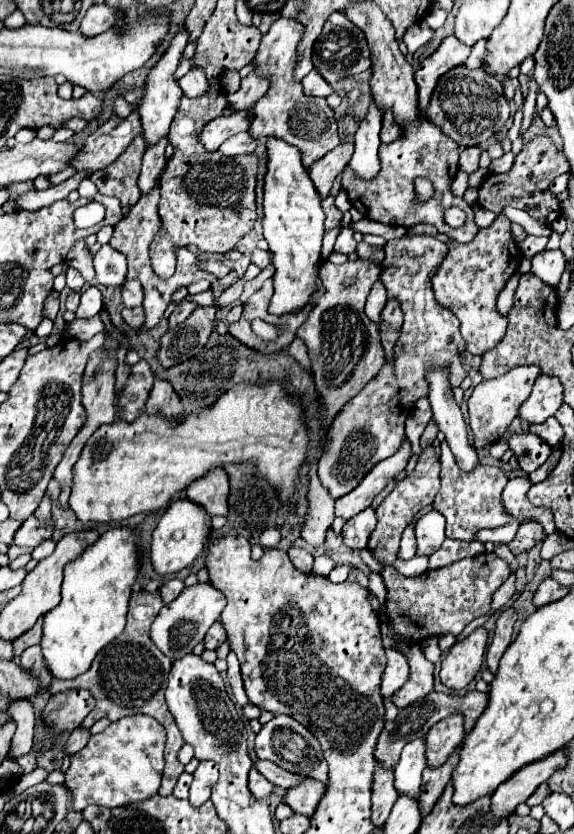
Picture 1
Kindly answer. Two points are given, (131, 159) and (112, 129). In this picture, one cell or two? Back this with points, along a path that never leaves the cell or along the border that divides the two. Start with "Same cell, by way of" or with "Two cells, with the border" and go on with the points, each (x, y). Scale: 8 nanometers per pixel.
Two cells, with the border (89, 175), (108, 167), (115, 159), (118, 159), (118, 156), (121, 156), (127, 150), (127, 147), (137, 137), (142, 137)

